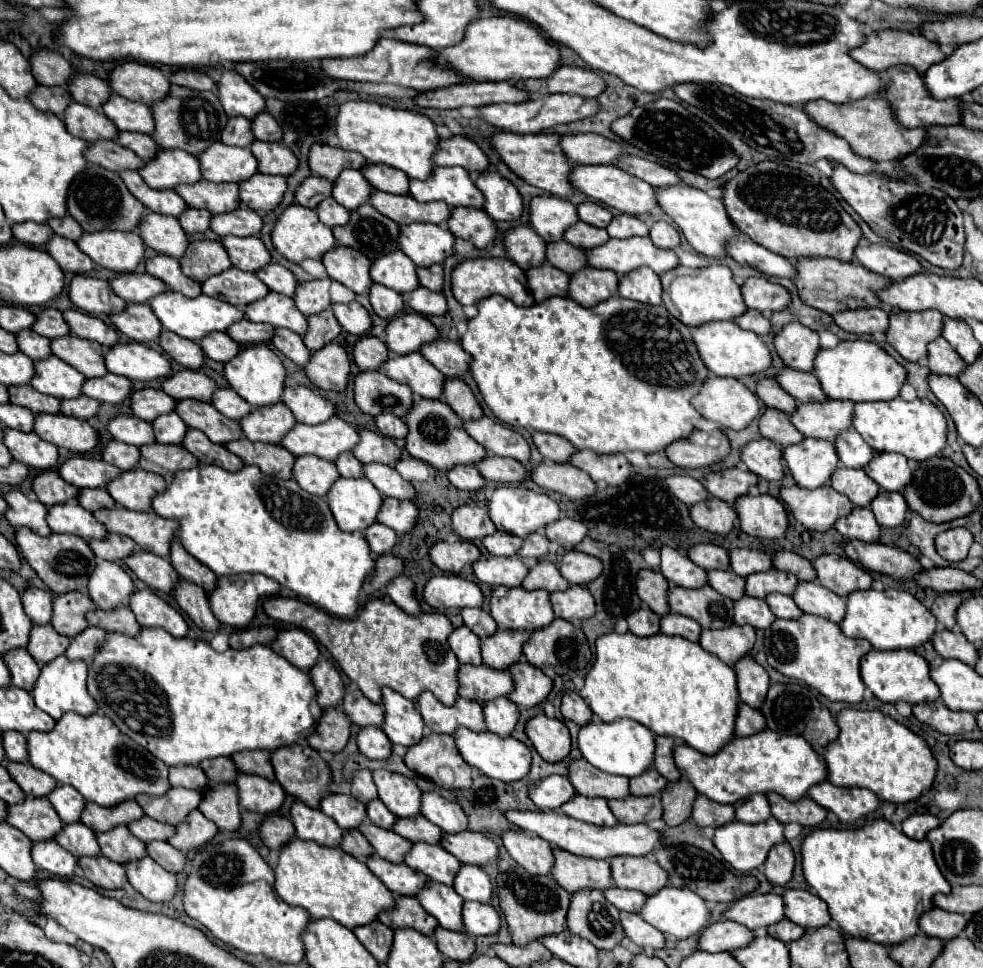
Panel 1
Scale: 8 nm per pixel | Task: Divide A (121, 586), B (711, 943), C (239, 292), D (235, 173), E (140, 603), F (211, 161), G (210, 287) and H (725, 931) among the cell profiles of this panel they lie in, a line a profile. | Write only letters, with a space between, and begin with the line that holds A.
A
B H
C G
D F
E

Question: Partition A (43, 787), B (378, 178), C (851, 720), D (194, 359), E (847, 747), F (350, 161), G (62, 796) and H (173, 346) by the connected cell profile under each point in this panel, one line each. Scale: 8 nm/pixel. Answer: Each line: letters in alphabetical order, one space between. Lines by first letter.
A
B
C E
D H
F
G

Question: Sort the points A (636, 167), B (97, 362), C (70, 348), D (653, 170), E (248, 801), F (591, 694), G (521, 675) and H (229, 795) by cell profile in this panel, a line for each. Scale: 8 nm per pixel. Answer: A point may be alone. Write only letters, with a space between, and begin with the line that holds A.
A D
B C
E
F
G
H

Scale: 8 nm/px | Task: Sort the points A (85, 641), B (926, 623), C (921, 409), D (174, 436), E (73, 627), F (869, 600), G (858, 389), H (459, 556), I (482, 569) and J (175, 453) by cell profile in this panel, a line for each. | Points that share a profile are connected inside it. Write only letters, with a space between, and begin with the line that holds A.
A
B F
C
D
E
G
H
I
J

